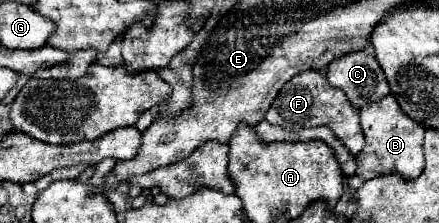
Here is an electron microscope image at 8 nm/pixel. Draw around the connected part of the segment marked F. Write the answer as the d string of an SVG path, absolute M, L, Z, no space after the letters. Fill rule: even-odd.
M321 72L299 74L291 82L287 82L279 90L271 108L267 110L265 120L269 124L281 126L285 130L327 126L347 146L349 152L359 152L363 148L363 132L361 132L361 126L359 126L359 110L349 106L347 96L341 94L341 90L327 86L327 78Z

